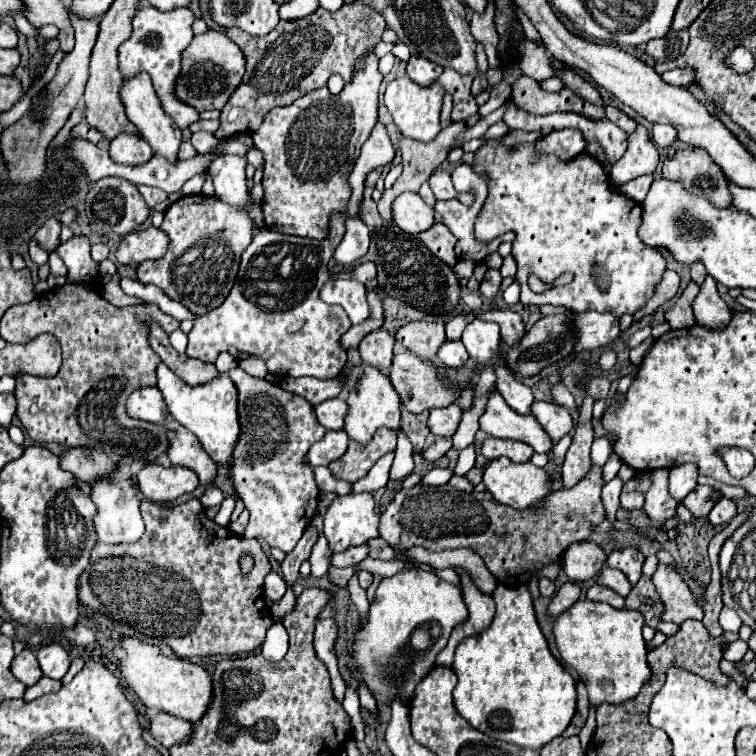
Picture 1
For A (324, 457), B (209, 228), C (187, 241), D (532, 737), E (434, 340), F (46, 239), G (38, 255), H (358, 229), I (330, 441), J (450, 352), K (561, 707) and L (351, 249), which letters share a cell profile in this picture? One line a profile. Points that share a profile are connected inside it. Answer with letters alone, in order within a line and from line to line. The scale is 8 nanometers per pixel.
A I
B C
D K
E
F
G
H L
J

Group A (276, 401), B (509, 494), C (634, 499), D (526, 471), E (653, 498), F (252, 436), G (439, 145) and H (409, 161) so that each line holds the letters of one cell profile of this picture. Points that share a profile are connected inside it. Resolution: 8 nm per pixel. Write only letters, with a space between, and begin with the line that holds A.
A F
B D
C
E
G H

